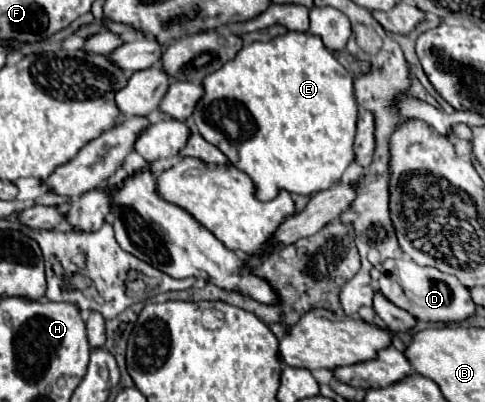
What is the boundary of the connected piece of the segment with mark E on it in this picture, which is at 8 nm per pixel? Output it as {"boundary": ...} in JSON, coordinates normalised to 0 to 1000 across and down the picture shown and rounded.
{"boundary":[[[592,77],[551,107],[501,112],[485,147],[419,197],[419,241],[398,271],[398,306],[423,351],[443,361],[489,420],[509,430],[534,500],[563,495],[579,470],[616,485],[678,470],[728,400],[736,256],[724,182],[641,82]]]}

